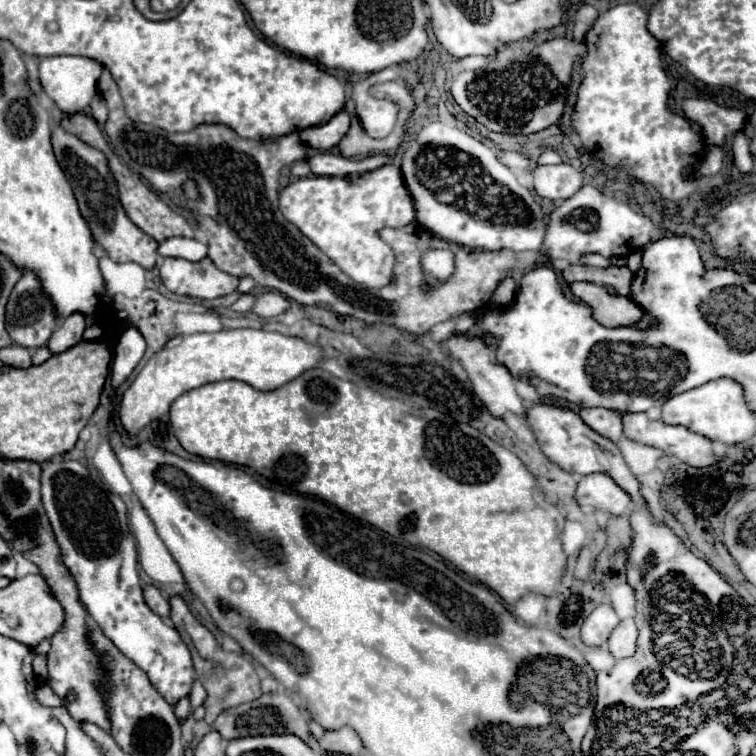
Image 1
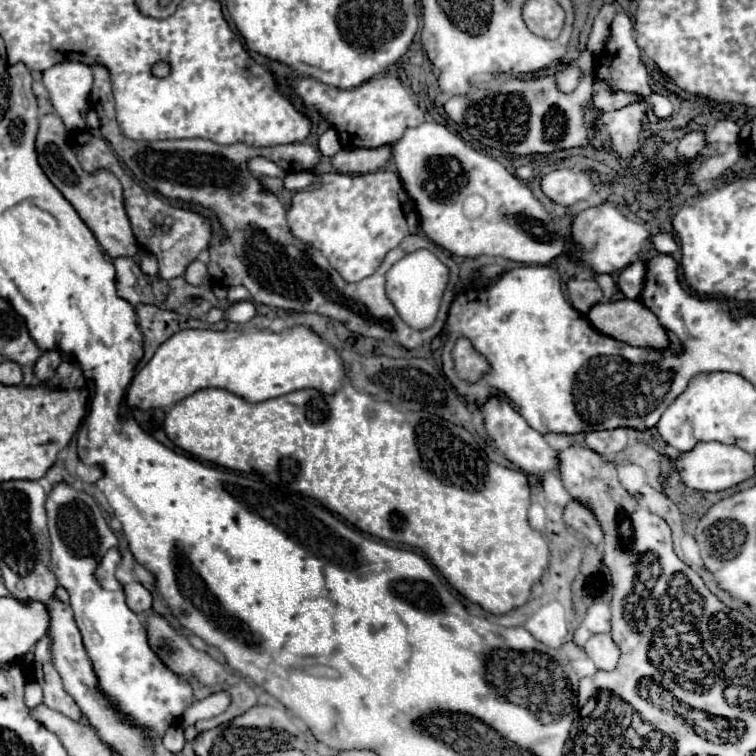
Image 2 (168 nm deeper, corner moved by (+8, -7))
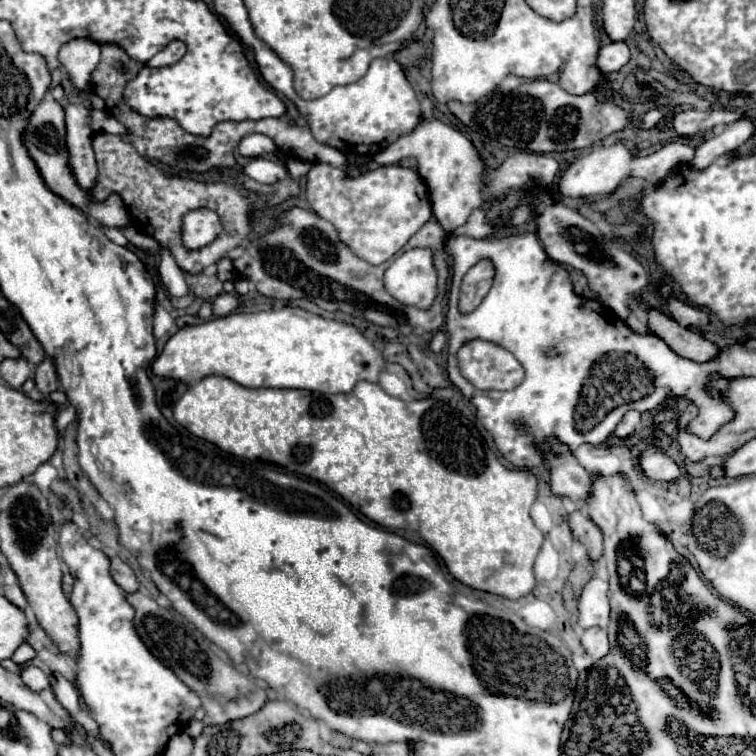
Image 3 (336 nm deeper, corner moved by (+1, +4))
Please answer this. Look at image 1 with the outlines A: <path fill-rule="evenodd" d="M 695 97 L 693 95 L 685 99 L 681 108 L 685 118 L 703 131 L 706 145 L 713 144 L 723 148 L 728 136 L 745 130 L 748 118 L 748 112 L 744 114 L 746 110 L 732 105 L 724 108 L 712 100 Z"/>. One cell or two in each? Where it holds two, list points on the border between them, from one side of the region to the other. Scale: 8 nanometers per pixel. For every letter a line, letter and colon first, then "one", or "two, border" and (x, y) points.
A: one

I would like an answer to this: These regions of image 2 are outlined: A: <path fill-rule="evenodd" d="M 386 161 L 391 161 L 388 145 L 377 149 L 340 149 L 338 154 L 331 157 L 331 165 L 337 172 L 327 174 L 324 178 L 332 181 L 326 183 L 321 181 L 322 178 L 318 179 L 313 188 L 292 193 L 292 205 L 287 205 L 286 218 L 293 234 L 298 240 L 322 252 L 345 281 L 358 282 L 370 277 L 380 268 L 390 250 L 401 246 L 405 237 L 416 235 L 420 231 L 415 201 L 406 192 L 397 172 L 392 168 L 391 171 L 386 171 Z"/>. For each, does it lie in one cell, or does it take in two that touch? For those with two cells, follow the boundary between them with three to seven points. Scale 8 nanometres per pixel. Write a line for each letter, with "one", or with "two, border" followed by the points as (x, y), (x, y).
A: two, border (384, 168), (365, 173), (337, 172)

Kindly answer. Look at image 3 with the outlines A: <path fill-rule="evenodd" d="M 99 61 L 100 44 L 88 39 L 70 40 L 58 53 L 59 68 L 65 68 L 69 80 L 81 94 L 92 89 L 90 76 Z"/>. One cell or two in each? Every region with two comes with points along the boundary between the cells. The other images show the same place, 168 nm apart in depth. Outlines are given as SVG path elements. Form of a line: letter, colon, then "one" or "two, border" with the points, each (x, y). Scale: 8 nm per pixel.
A: one

